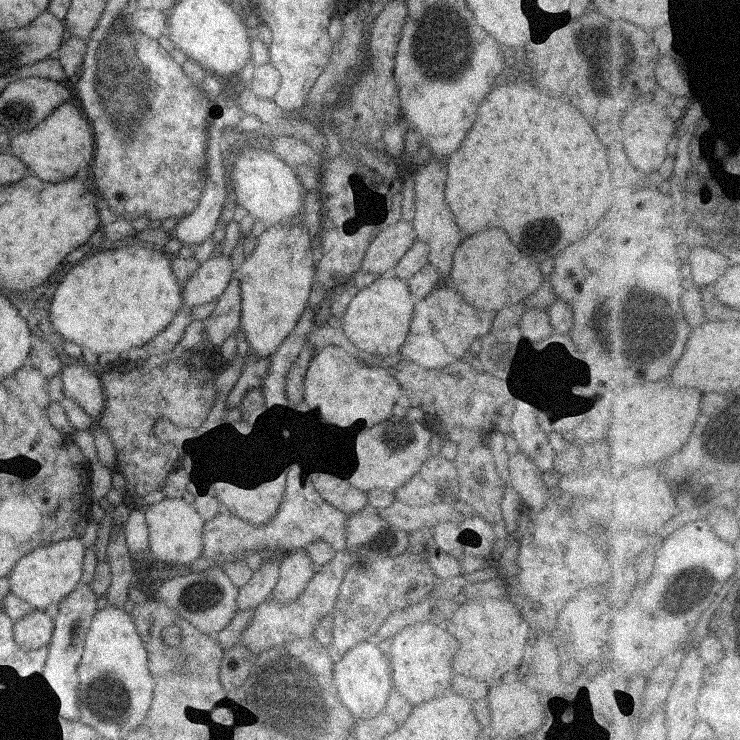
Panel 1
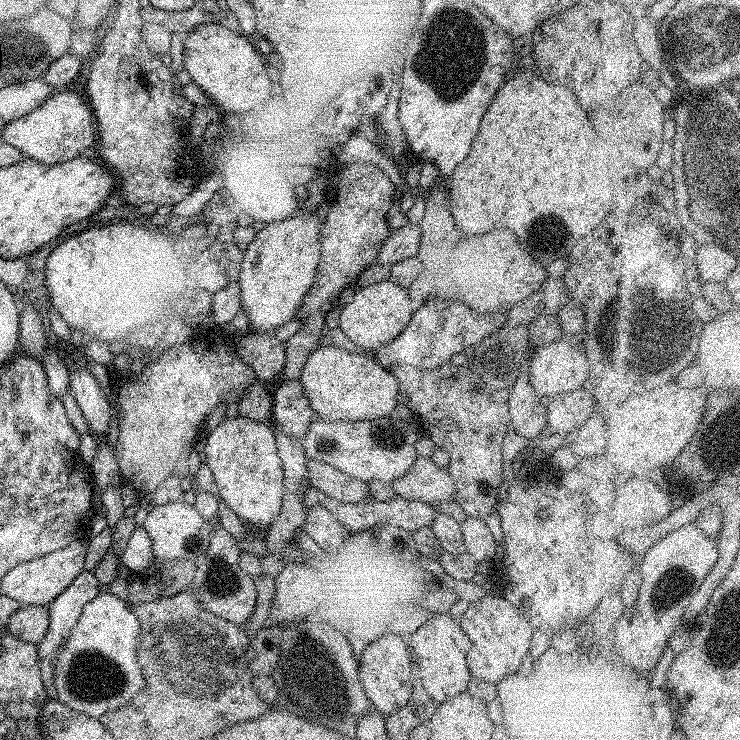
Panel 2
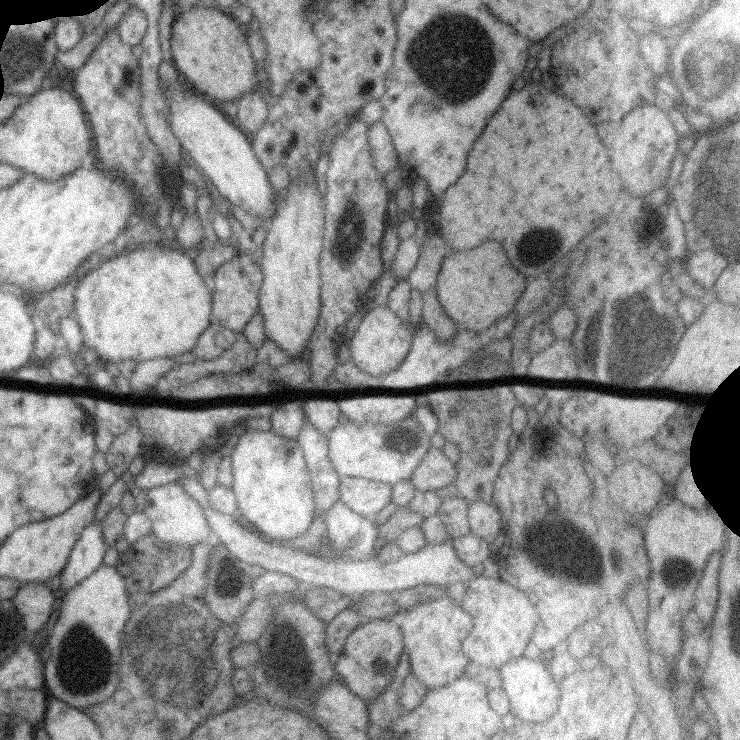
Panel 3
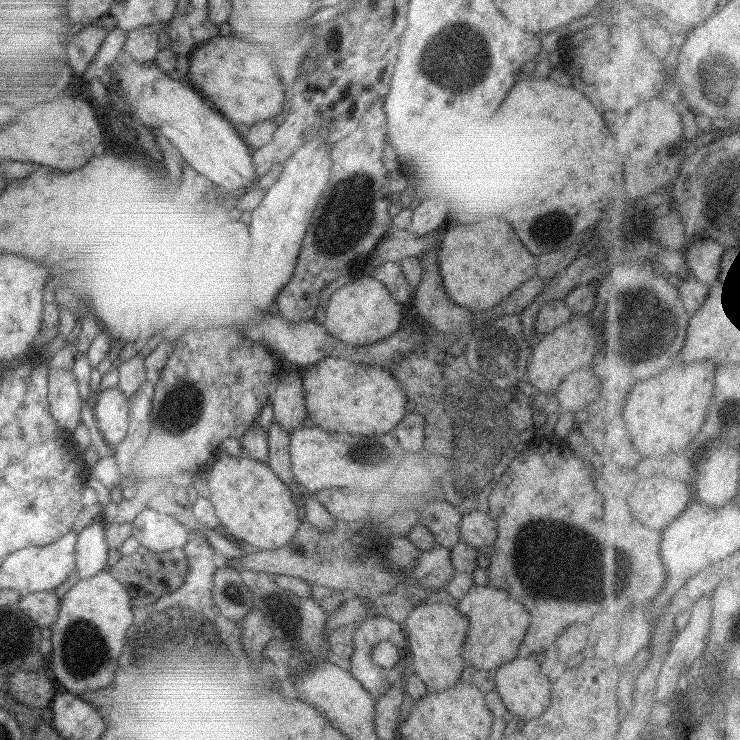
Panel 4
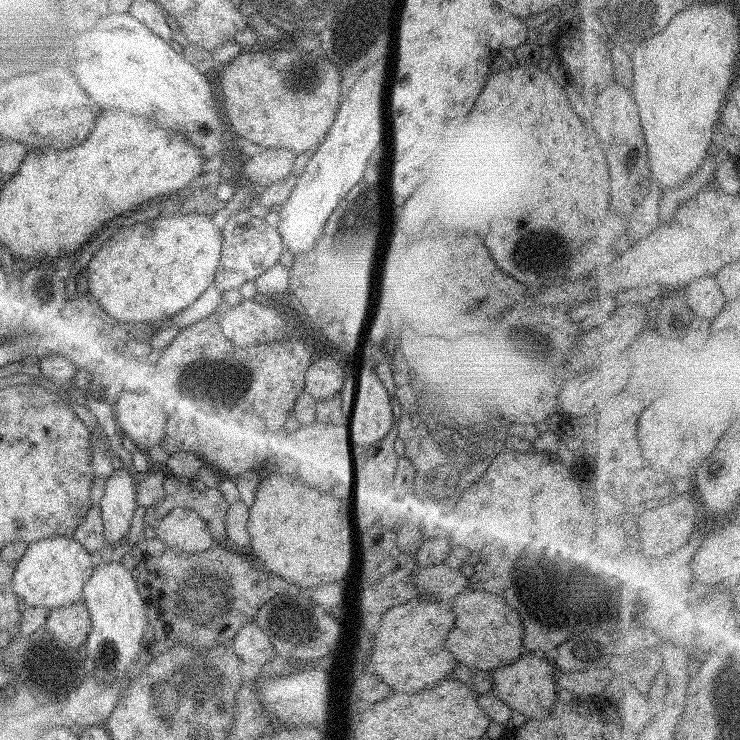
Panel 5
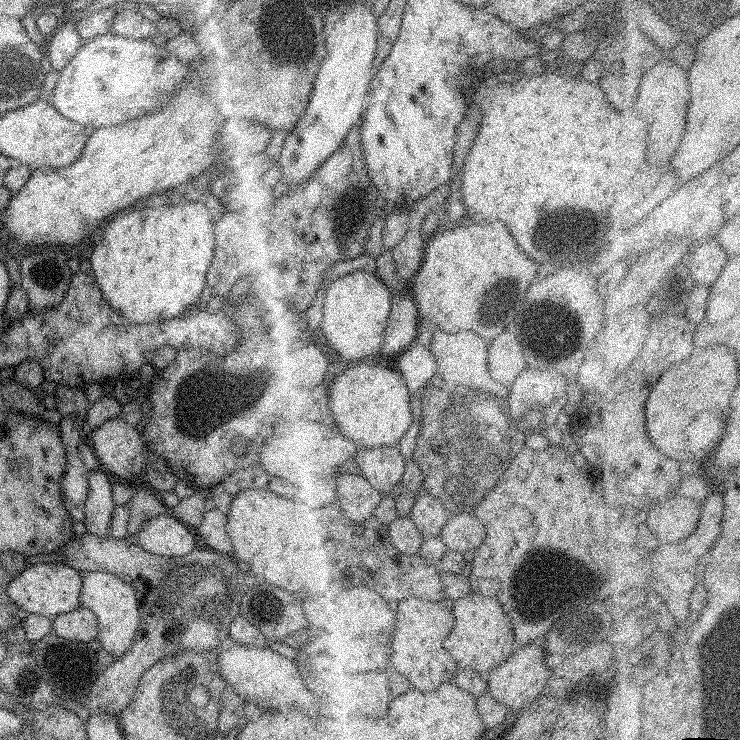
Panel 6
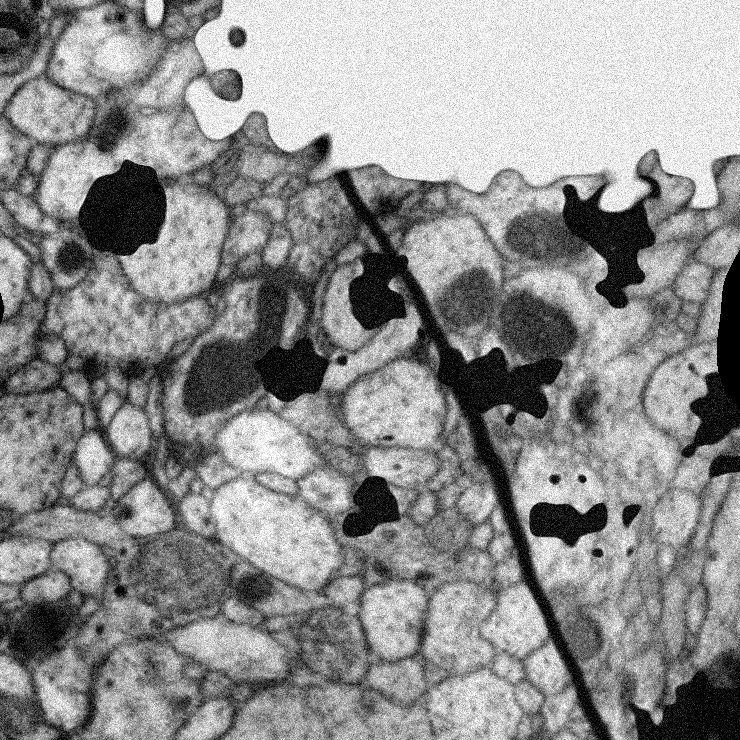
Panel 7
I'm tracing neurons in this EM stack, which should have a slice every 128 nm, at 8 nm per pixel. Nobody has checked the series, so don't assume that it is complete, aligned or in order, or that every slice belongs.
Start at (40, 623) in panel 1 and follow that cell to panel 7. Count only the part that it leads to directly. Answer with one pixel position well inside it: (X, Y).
(53, 586)

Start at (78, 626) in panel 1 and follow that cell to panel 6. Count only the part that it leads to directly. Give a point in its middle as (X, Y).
(98, 512)

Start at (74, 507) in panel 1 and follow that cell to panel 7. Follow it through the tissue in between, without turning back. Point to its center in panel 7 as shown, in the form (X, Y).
(19, 449)

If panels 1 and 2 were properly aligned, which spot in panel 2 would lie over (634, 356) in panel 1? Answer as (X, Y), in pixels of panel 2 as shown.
(638, 360)

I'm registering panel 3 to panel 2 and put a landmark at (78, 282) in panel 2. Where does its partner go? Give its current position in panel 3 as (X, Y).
(98, 318)

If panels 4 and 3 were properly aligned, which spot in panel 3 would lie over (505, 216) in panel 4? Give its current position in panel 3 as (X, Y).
(495, 236)

